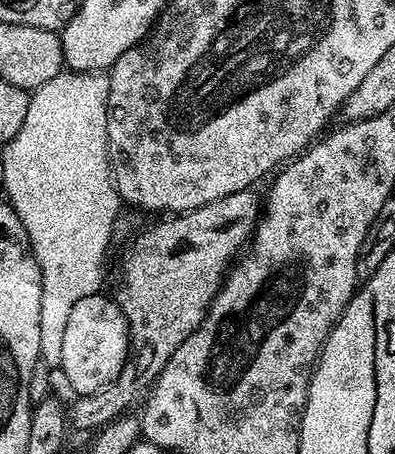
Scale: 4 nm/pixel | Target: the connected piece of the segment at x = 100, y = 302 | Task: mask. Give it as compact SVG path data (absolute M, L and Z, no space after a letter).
M103 292L94 295L86 295L86 299L80 300L70 311L70 319L66 322L66 332L62 338L62 363L60 369L66 380L72 384L76 395L96 393L99 389L106 389L115 381L122 367L130 360L130 338L126 315L120 309L120 305L111 296L104 297Z

